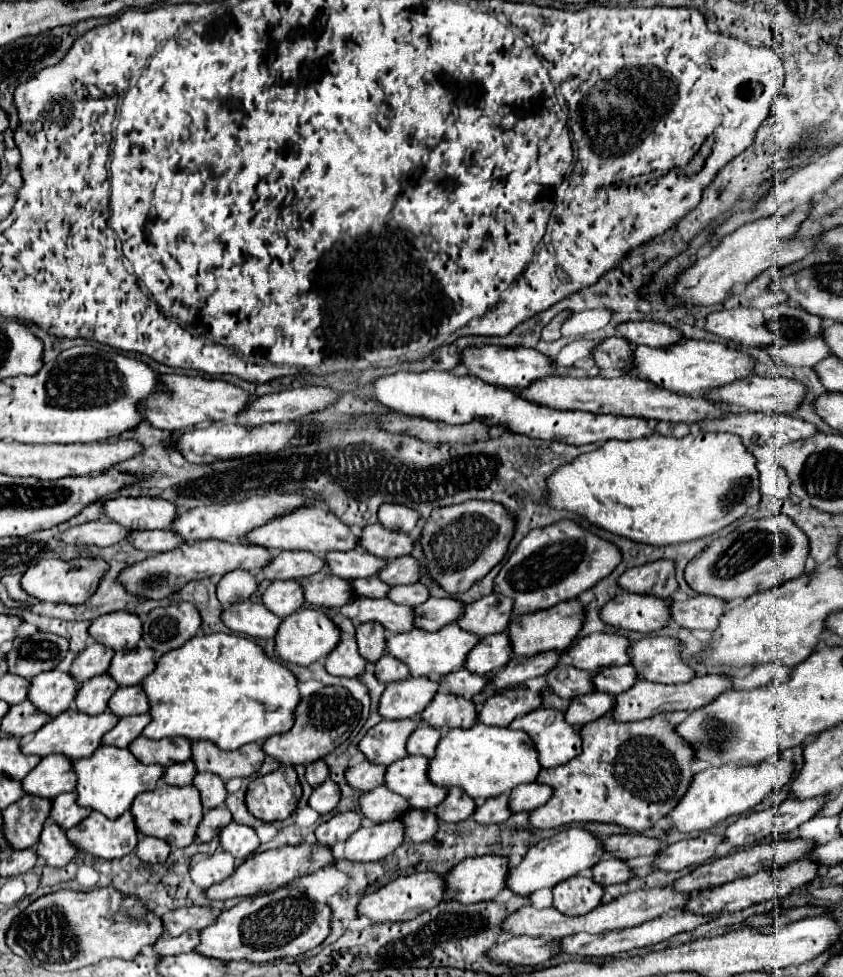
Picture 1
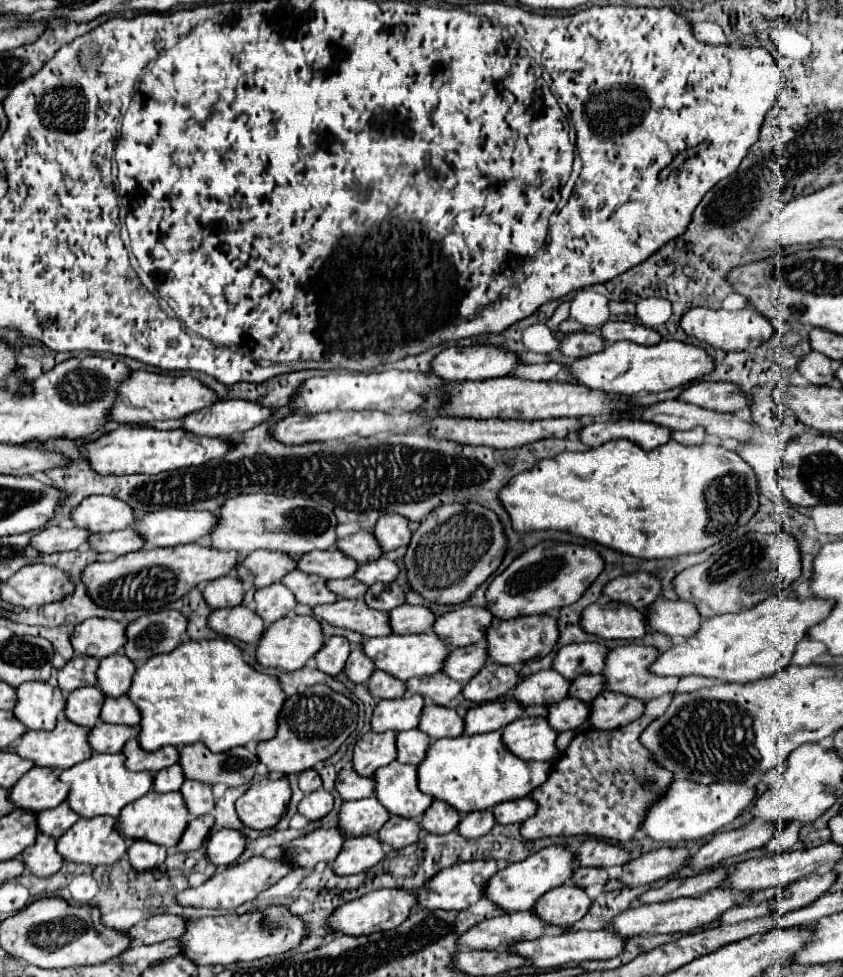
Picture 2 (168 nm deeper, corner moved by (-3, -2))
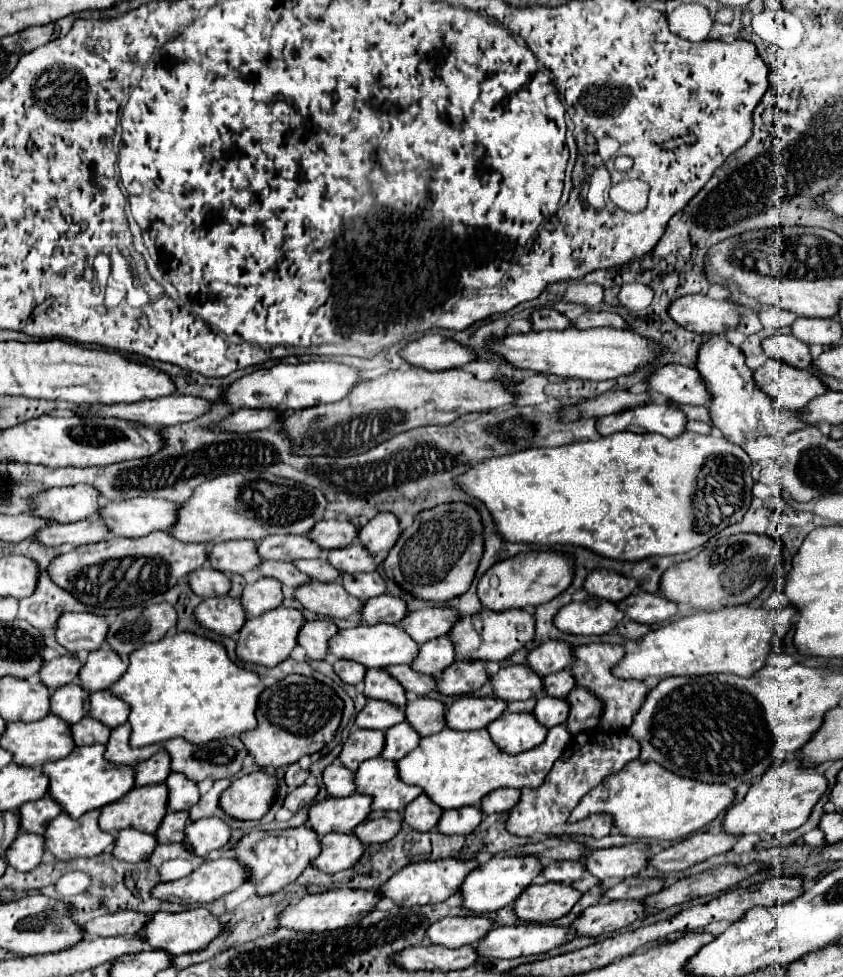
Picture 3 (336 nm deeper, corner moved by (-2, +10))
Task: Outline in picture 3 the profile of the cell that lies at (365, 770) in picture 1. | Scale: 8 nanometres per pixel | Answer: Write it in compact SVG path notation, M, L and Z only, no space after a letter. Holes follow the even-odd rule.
M333 762L331 766L327 766L323 772L323 782L327 786L329 796L343 798L343 796L353 794L355 792L353 774L355 772L349 772L349 768L345 768L341 762Z

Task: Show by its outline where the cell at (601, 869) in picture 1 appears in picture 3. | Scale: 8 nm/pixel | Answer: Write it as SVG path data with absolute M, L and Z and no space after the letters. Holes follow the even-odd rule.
M567 860L567 862L547 862L543 868L543 876L553 882L571 884L585 874L585 864L581 860Z

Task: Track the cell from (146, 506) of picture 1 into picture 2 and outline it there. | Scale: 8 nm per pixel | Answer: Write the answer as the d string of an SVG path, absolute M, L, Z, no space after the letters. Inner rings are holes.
M88 496L70 512L74 524L88 532L112 532L134 524L134 512L112 496Z

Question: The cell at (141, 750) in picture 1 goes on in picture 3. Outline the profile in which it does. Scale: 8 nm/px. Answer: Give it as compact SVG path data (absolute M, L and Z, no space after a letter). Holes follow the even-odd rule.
M121 724L111 730L111 738L107 742L107 752L105 758L113 764L125 764L125 766L135 766L141 760L147 760L153 756L161 746L149 746L149 748L133 748L129 744L129 724Z

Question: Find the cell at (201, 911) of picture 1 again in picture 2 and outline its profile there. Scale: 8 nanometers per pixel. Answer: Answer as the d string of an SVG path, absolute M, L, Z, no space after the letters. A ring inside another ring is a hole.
M152 916L146 920L140 920L138 924L134 924L130 930L126 930L124 934L130 940L136 940L138 944L156 944L168 938L178 938L184 932L184 920L180 916Z

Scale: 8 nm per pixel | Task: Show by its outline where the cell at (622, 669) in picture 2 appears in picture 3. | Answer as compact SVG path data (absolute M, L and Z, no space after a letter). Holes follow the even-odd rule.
M599 642L599 644L589 644L589 646L577 646L577 648L573 648L573 652L577 656L577 662L571 666L571 672L575 674L577 684L591 690L593 694L597 694L605 704L605 712L601 716L599 726L603 730L629 728L629 724L633 722L633 716L645 702L645 694L649 692L649 686L639 680L615 680L615 676L609 672L609 668L613 668L613 664L617 664L617 660L621 660L621 656L625 656L625 648L619 644Z

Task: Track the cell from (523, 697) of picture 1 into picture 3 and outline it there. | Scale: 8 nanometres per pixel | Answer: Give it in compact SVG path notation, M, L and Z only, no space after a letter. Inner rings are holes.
M463 696L447 710L447 726L455 730L479 730L497 720L507 708L505 700Z

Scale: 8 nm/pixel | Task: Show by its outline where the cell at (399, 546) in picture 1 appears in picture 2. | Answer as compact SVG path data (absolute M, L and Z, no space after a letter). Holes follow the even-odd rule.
M356 532L356 534L350 534L346 538L340 538L336 542L336 548L346 554L348 558L356 560L358 564L366 564L370 560L376 560L382 550L378 548L378 542L374 542L374 534L372 532Z

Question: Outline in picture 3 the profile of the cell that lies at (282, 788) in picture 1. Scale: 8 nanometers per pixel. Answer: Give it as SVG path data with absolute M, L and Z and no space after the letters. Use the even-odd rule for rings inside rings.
M257 770L235 780L221 794L221 808L237 820L259 820L273 804L277 792L277 776Z

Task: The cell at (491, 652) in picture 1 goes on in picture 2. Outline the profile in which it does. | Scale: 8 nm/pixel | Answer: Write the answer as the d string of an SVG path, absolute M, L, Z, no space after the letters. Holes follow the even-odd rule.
M474 644L474 646L466 646L466 648L454 648L444 664L442 664L442 672L458 682L466 682L470 680L470 676L474 676L474 672L478 672L478 668L486 664L486 644Z

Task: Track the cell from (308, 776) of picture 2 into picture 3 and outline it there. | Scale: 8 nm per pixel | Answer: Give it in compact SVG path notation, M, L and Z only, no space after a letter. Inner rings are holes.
M291 764L285 772L285 782L289 788L297 788L301 784L305 784L305 780L309 778L309 770L303 770L299 764Z

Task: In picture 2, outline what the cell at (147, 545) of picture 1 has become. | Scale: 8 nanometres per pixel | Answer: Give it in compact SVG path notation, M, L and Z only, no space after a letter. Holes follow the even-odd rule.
M124 528L118 532L106 532L106 534L90 534L88 544L98 554L110 554L110 556L124 556L128 552L140 550L144 546L144 540L132 530Z

